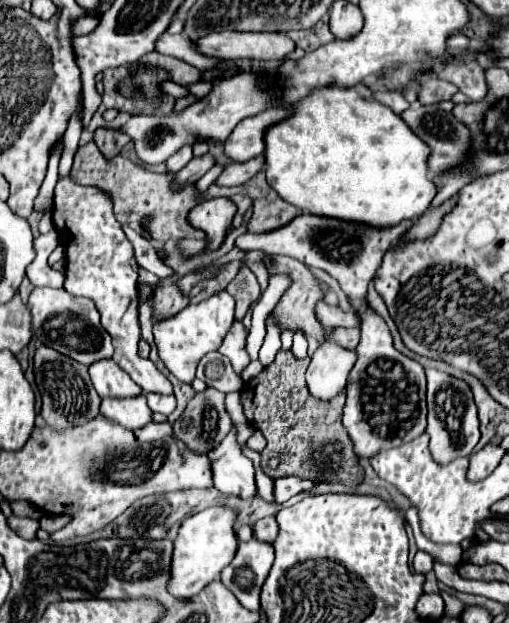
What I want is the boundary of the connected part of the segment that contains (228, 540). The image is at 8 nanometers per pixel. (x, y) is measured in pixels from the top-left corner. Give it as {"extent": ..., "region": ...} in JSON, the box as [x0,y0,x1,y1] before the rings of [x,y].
{"extent":[168,506,236,600],"region":[[[216,506],[206,508],[190,518],[186,518],[180,526],[180,532],[174,540],[174,552],[170,562],[170,582],[168,590],[174,598],[186,600],[196,596],[206,584],[216,580],[224,566],[228,566],[236,554],[234,550],[234,518],[236,512],[232,508]]]}

